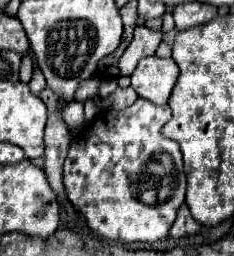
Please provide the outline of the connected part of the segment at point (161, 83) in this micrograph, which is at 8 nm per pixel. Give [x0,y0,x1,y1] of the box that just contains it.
[131,56,179,104]

